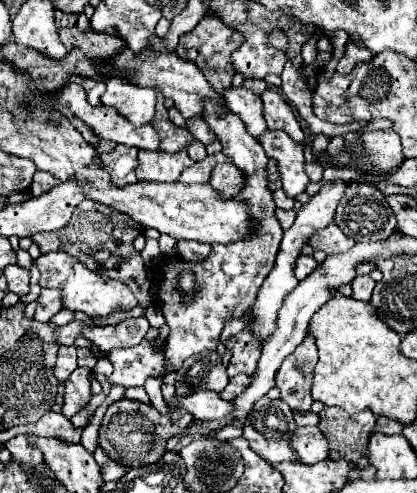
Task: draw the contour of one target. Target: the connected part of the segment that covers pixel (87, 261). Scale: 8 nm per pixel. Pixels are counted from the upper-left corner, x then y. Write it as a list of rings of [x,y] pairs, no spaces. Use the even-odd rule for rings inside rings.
[[[84,200],[76,206],[76,212],[68,226],[64,226],[62,230],[56,230],[56,232],[38,232],[36,236],[32,236],[32,240],[40,246],[42,254],[46,254],[50,250],[62,250],[62,252],[74,256],[76,260],[80,260],[86,268],[92,268],[94,272],[98,272],[106,278],[116,278],[116,280],[124,282],[138,298],[139,305],[147,308],[148,290],[152,286],[152,276],[150,276],[150,270],[146,268],[140,252],[134,248],[134,240],[142,232],[144,232],[142,224],[136,224],[132,218],[124,216],[122,212],[118,212],[114,208],[106,208],[104,204],[94,202],[94,200]],[[98,250],[110,250],[110,258],[106,262],[94,260],[94,254]]]

